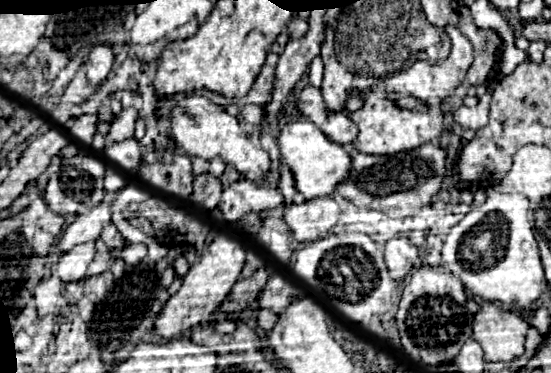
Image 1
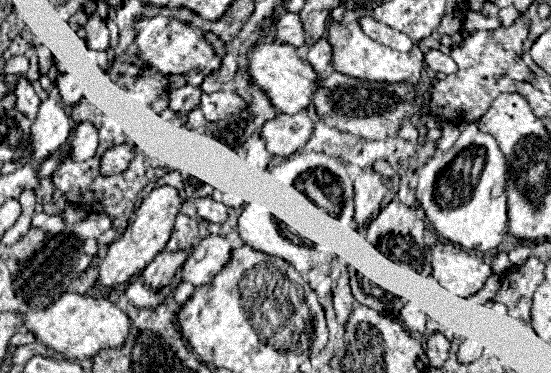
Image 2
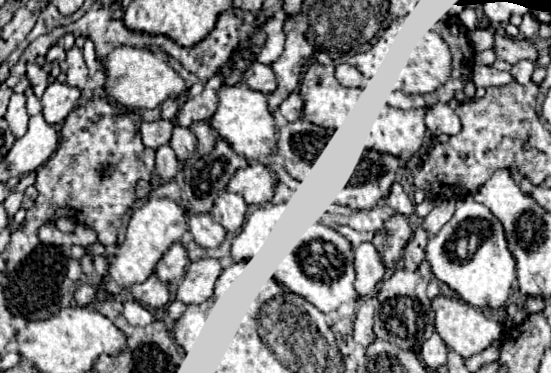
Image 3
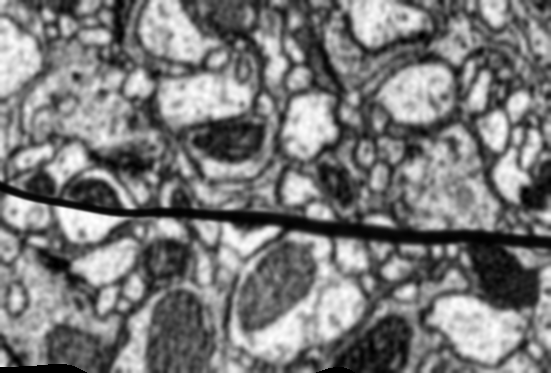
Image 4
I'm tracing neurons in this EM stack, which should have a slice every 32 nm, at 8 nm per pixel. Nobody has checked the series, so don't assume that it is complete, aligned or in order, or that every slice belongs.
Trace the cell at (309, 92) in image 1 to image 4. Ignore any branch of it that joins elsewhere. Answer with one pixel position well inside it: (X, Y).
(300, 77)

